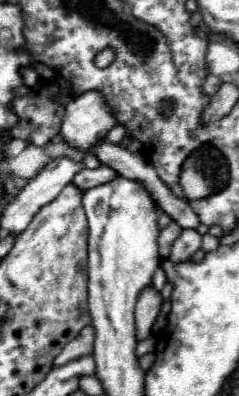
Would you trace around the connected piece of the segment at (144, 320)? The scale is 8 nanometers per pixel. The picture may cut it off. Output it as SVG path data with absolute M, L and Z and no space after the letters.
M147 287L137 301L135 307L135 323L137 323L137 339L143 341L145 337L149 337L151 327L159 315L161 309L161 295L157 291L153 291L153 287Z

